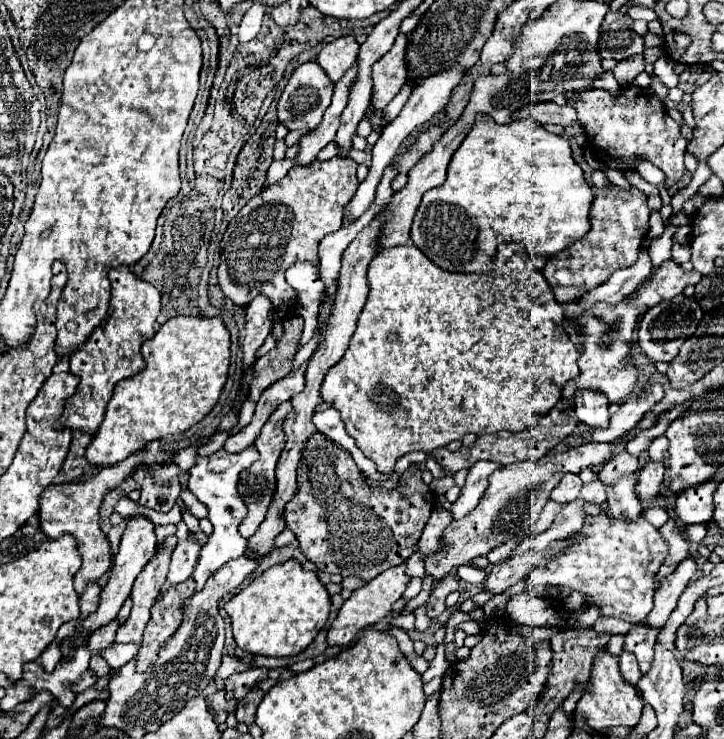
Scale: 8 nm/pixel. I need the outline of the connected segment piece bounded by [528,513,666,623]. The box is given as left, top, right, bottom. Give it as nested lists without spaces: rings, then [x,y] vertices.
[[[604,513],[588,515],[582,531],[586,533],[582,541],[562,549],[550,561],[528,573],[528,593],[542,597],[546,585],[560,585],[564,589],[562,597],[568,597],[570,591],[590,595],[592,603],[600,607],[600,615],[618,617],[628,623],[642,623],[652,611],[654,575],[666,557],[666,543],[658,529],[644,519],[626,523]]]

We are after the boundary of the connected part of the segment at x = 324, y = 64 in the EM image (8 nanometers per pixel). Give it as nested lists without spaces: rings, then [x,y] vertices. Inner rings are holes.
[[[352,35],[338,37],[338,39],[334,39],[332,43],[328,43],[320,51],[320,55],[318,55],[316,61],[326,71],[326,75],[336,83],[354,65],[356,55],[358,55],[358,47],[360,45],[358,45],[358,41]]]

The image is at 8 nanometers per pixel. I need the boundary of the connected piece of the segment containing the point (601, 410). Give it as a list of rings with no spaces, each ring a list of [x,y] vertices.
[[[576,389],[574,393],[574,409],[578,415],[578,421],[590,425],[590,427],[606,427],[610,413],[608,413],[608,397],[600,391],[592,389]]]

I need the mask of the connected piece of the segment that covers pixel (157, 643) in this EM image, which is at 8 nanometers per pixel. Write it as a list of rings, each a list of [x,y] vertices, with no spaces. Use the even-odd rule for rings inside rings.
[[[186,579],[184,583],[178,583],[168,589],[168,593],[156,601],[152,607],[152,617],[148,621],[148,627],[144,631],[142,649],[136,655],[136,671],[148,671],[158,657],[158,651],[164,647],[168,637],[176,633],[182,621],[182,607],[188,597],[194,593],[194,581]]]

